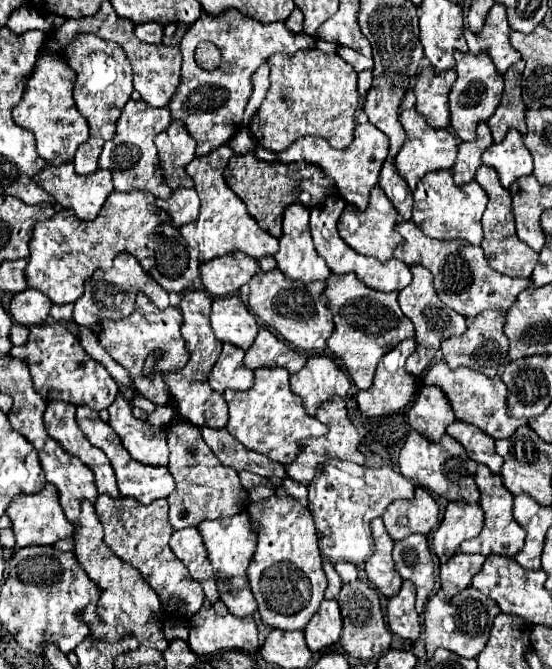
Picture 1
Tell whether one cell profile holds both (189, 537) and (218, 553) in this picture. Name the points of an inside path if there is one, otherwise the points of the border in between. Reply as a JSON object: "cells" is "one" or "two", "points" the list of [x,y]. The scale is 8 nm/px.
{"cells":"two","points":[[198,526],[200,536],[202,536],[204,544],[207,546],[208,560],[212,563],[216,575],[217,589],[220,595],[220,600]]}

